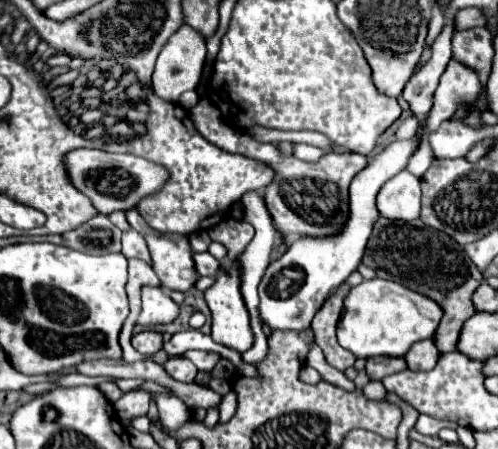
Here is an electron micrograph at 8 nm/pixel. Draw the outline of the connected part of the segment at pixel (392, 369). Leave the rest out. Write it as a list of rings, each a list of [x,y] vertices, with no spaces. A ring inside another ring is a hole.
[[[374,356],[366,360],[366,374],[370,380],[382,380],[384,376],[396,374],[406,368],[404,358],[388,358],[388,356]]]

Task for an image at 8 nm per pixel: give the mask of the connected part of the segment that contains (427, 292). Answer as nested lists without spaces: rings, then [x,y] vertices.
[[[378,218],[372,236],[366,244],[366,254],[362,262],[368,268],[372,268],[376,276],[404,284],[406,288],[434,300],[444,310],[444,316],[434,334],[434,344],[440,352],[454,350],[464,320],[476,314],[470,296],[482,282],[482,274],[470,262],[460,244],[456,244],[444,232],[424,226],[420,220],[404,222],[404,220]]]

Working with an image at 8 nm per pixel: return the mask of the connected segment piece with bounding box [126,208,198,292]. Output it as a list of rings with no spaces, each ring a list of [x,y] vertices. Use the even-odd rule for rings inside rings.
[[[130,208],[126,210],[126,218],[130,222],[130,226],[134,230],[138,230],[144,238],[146,238],[146,244],[148,244],[148,250],[150,250],[150,258],[152,258],[152,268],[162,284],[162,288],[168,288],[168,290],[178,290],[178,292],[188,292],[198,274],[194,270],[194,260],[192,260],[192,250],[190,250],[190,244],[188,244],[188,238],[182,236],[182,234],[160,234],[156,230],[152,230],[144,220],[142,216],[138,214],[136,208]]]

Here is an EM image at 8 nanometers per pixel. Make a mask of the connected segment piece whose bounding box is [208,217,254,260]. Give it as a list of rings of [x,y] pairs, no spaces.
[[[228,217],[222,220],[220,224],[216,224],[214,228],[208,228],[208,236],[214,242],[224,244],[228,248],[228,258],[234,260],[248,246],[248,242],[254,236],[254,230],[250,224],[241,223],[239,220]]]

